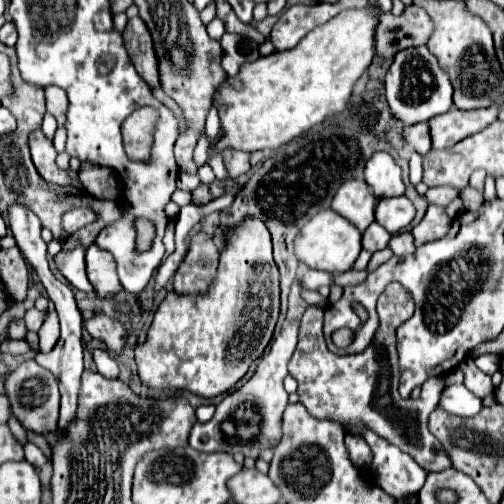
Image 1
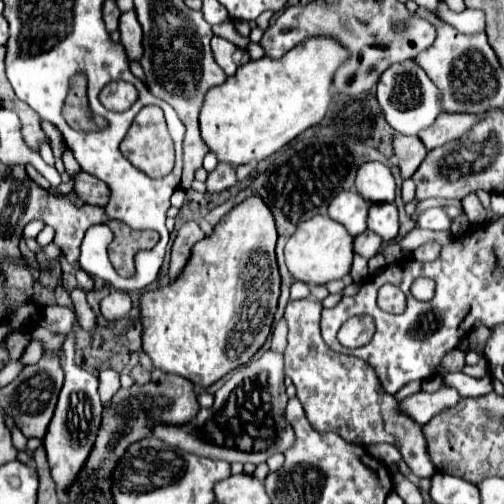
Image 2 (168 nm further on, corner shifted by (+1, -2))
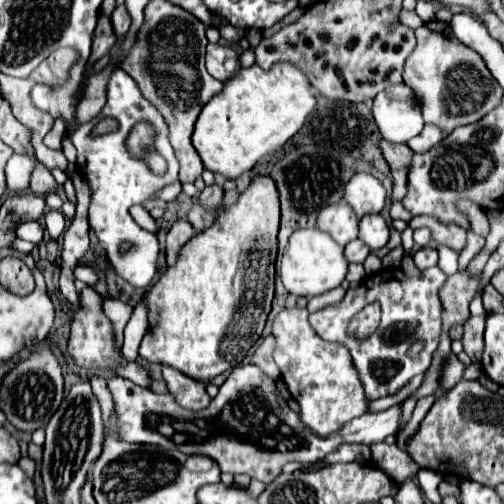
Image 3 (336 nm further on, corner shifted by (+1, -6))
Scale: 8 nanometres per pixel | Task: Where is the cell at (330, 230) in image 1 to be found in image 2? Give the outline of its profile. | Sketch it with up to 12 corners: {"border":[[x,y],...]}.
{"border":[[332,218],[302,220],[284,248],[294,280],[350,274],[352,236]]}

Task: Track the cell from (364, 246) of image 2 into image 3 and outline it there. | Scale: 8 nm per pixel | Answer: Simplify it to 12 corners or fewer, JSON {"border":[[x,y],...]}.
{"border":[[358,238],[348,242],[348,262],[364,262],[372,250]]}

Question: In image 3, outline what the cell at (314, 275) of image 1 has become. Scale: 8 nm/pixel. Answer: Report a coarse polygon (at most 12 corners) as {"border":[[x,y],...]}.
{"border":[[305,297],[276,316],[274,362],[302,422],[330,436],[370,402]]}

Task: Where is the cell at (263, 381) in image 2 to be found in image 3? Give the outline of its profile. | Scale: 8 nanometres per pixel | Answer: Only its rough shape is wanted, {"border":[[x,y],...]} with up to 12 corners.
{"border":[[256,364],[200,412],[110,378],[122,440],[270,484],[288,462],[396,436],[398,404],[322,438]]}

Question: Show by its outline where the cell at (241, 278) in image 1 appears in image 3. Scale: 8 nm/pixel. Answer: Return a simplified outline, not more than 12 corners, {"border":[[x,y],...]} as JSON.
{"border":[[256,180],[142,296],[148,362],[232,368],[272,310],[278,190]]}

